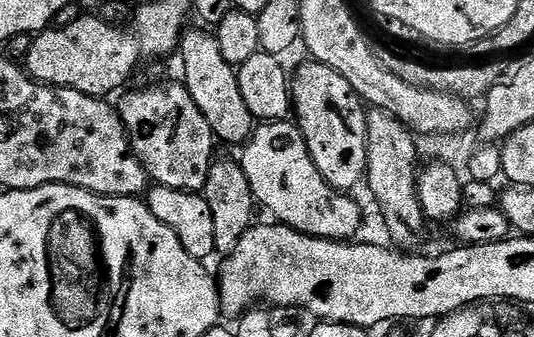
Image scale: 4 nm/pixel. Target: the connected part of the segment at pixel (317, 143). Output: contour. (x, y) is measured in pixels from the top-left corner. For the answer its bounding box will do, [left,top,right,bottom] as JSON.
[290,59,367,191]

